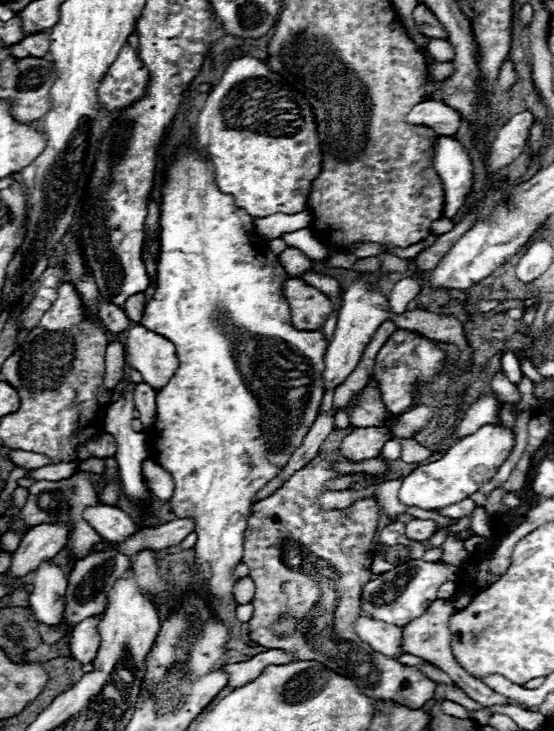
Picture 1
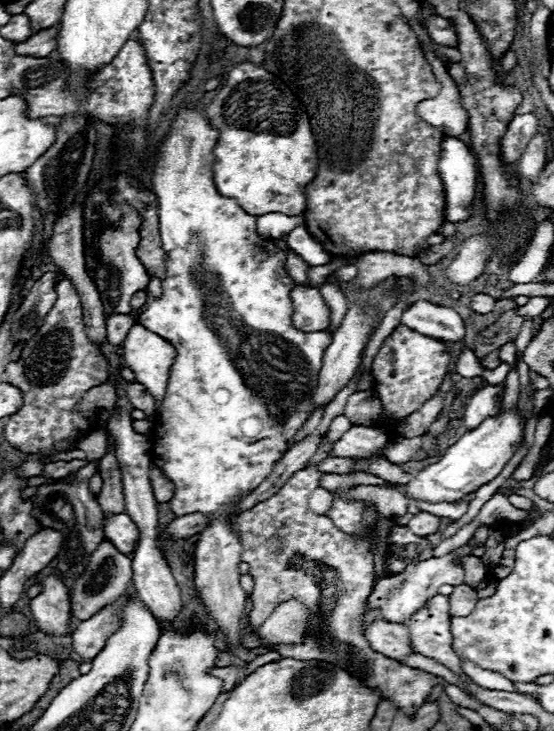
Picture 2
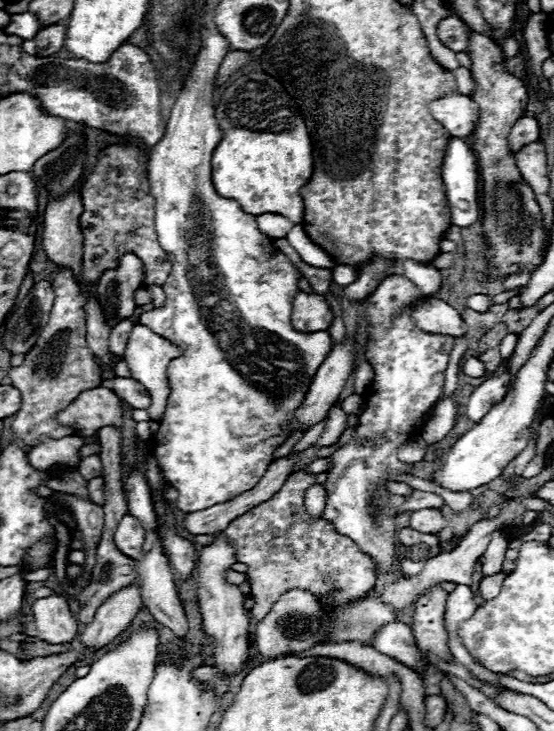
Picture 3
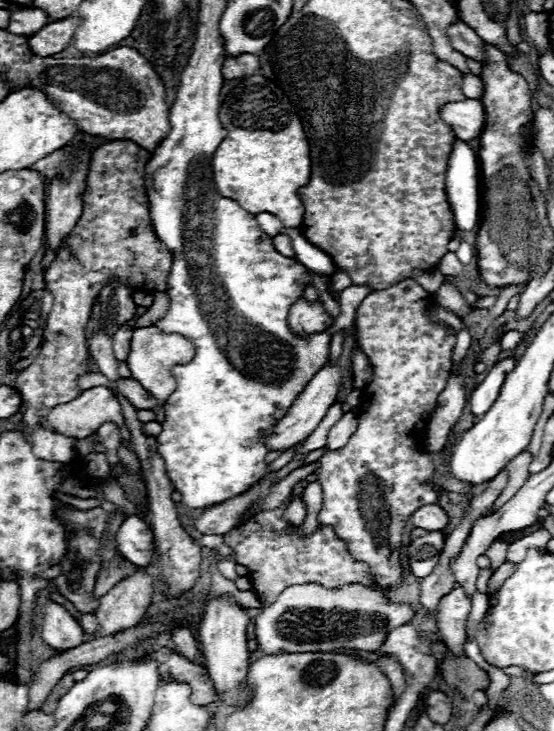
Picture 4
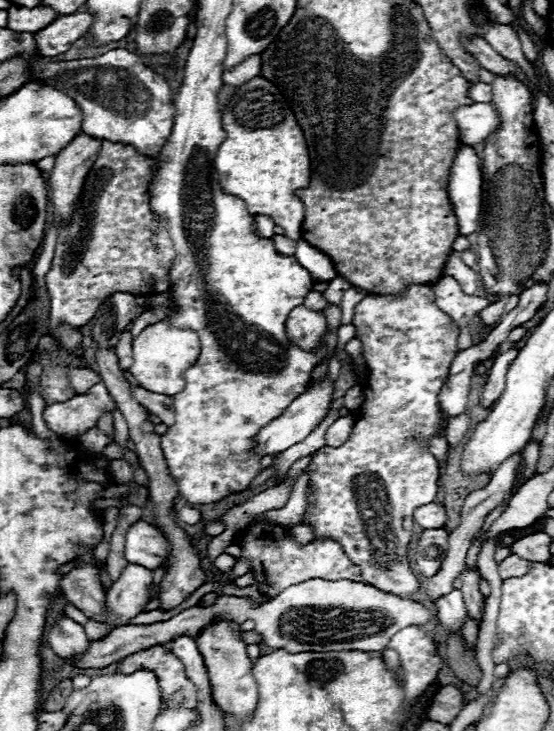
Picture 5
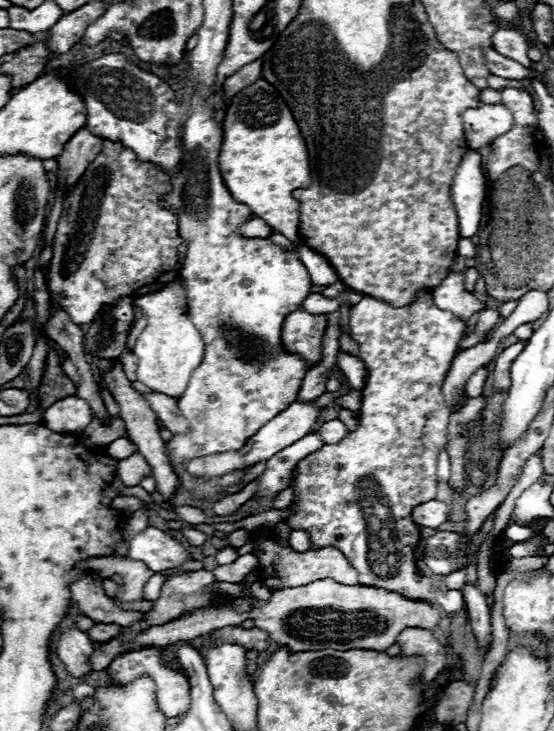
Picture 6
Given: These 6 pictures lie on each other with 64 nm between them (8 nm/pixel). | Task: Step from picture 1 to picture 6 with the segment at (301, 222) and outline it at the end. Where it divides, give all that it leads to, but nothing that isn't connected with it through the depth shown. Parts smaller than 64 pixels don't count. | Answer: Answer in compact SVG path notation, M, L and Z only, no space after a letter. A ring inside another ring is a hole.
M252 218L250 222L246 222L242 228L240 228L240 232L244 234L244 236L252 236L252 238L270 238L270 234L274 232L262 218Z

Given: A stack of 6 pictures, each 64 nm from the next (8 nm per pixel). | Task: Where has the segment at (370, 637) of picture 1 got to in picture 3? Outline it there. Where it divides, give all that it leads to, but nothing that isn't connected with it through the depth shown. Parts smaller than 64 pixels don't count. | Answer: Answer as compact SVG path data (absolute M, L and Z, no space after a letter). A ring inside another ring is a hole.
M392 622L392 624L384 624L372 640L374 648L380 654L386 654L398 662L402 662L408 668L414 668L418 672L424 672L424 668L420 664L416 664L416 660L420 658L420 650L414 642L414 634L412 628L404 622Z

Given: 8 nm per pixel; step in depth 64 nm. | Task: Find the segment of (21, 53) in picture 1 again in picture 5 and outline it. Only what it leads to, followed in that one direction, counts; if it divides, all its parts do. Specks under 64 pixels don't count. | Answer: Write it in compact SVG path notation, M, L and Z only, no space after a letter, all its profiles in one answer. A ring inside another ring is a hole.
M88 12L68 14L66 18L56 18L46 28L34 34L36 50L40 56L56 56L66 52L72 42L86 34L88 26L92 24L92 16Z

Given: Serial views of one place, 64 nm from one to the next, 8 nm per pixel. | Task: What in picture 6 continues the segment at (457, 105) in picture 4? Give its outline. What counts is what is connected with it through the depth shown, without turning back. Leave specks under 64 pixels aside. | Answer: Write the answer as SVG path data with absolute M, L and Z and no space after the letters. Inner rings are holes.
M482 104L462 114L464 138L472 150L480 150L496 136L512 128L512 114L502 104Z

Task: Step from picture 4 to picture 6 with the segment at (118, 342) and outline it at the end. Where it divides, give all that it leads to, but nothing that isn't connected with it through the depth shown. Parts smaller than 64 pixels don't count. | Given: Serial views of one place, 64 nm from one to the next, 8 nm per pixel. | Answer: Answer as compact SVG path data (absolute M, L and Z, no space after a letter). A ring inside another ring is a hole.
M122 350L120 360L122 360L122 366L124 366L124 372L126 372L128 380L132 380L132 382L134 382L134 380L136 380L136 364L138 364L138 358L136 358L132 352Z

